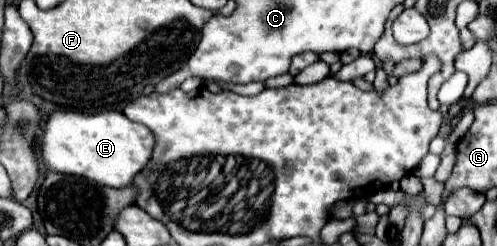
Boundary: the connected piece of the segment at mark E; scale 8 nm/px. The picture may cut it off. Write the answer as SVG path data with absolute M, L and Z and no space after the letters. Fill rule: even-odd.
M104 110L96 114L54 112L48 116L44 134L38 138L38 144L42 152L42 162L48 170L84 176L88 180L94 180L96 184L104 184L110 188L124 188L124 186L130 186L134 182L134 176L140 174L150 162L152 150L154 150L154 134L144 124L132 122L122 112L116 112L116 110Z

